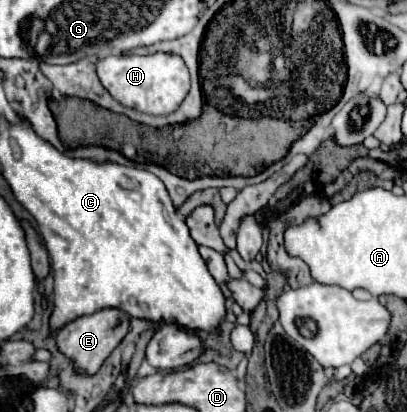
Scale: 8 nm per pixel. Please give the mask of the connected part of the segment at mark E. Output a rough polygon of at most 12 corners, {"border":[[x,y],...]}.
{"border":[[119,309],[79,317],[57,333],[75,373],[95,375],[131,329]]}

